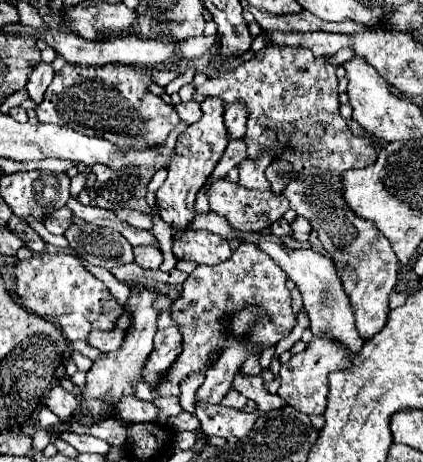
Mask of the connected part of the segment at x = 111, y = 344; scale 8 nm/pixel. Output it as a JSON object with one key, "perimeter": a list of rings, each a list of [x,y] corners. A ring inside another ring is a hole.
{"perimeter":[[[93,329],[89,333],[89,337],[87,337],[87,343],[91,347],[107,353],[107,351],[115,351],[115,349],[121,347],[123,335],[125,335],[125,331],[121,331],[121,329],[113,329],[113,331],[97,331],[97,329]]]}

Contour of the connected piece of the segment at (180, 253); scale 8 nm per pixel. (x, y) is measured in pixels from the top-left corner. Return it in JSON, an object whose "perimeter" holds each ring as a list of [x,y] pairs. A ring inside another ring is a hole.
{"perimeter":[[[199,229],[199,231],[175,231],[173,233],[173,255],[179,259],[195,261],[197,265],[217,265],[231,257],[231,247],[223,237]]]}

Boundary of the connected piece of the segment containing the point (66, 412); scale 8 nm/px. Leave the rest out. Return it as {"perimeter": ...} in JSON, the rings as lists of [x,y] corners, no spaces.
{"perimeter":[[[55,385],[51,387],[49,395],[45,397],[45,403],[47,407],[61,419],[61,421],[67,421],[75,415],[79,403],[77,403],[77,397],[69,391],[65,391],[61,385]]]}

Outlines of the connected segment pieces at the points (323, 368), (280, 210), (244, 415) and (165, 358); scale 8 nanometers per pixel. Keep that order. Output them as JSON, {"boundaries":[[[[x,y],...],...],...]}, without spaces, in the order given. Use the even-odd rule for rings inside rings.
{"boundaries":[[[[313,337],[313,341],[307,345],[307,351],[293,355],[287,365],[281,365],[279,381],[281,387],[277,395],[291,407],[295,407],[301,413],[307,415],[321,415],[327,405],[327,393],[329,393],[329,379],[327,375],[331,371],[343,371],[351,367],[351,355],[347,349],[343,349],[335,341],[327,341],[321,337]]],[[[227,177],[215,179],[211,185],[207,185],[210,210],[219,213],[239,231],[261,231],[269,229],[277,219],[283,217],[283,213],[289,209],[289,201],[283,195],[275,195],[273,191],[253,191],[245,189],[239,183],[229,181]]],[[[197,401],[195,415],[201,421],[201,429],[205,435],[217,435],[217,437],[245,437],[251,427],[255,425],[259,411],[239,411],[229,409],[225,405],[207,405]]],[[[169,325],[169,327],[157,331],[155,349],[143,367],[143,381],[151,389],[155,389],[163,381],[167,369],[179,357],[181,349],[183,349],[181,347],[181,333],[175,325]]]]}

